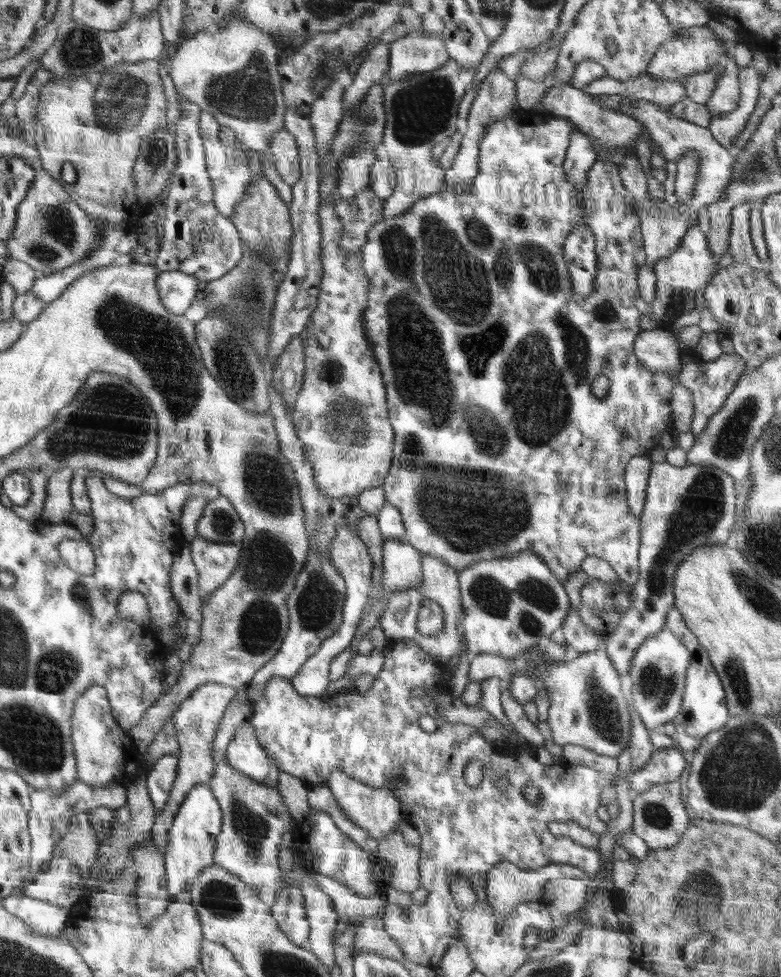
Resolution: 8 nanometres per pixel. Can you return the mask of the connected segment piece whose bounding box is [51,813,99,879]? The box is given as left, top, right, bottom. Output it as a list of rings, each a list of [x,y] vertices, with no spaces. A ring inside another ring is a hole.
[[[87,813],[71,818],[67,833],[54,845],[51,856],[65,856],[79,868],[82,879],[87,878],[96,862],[99,842]]]

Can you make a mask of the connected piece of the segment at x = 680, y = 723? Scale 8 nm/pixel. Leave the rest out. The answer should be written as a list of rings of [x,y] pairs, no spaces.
[[[675,606],[666,613],[664,627],[670,630],[680,642],[684,643],[691,656],[685,676],[683,705],[673,720],[676,728],[676,733],[674,734],[676,747],[690,757],[690,754],[693,754],[700,746],[707,734],[722,728],[729,719],[725,690],[718,673],[712,666],[707,650],[698,642],[696,635],[686,626],[681,612]]]

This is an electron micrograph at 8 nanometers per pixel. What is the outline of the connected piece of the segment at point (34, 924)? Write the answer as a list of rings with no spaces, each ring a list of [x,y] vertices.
[[[12,894],[2,900],[4,910],[14,914],[40,936],[56,936],[69,920],[69,908],[49,904],[24,894]]]

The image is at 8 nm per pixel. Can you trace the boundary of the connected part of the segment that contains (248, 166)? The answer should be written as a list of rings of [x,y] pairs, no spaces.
[[[203,111],[199,116],[199,131],[203,140],[207,173],[212,181],[214,204],[221,215],[228,217],[232,214],[236,203],[245,195],[249,184],[258,177],[264,177],[263,170],[260,169],[259,157],[252,151],[249,151],[250,157],[248,157],[243,149],[236,146],[237,143],[224,145],[218,137],[220,124],[209,112]]]

